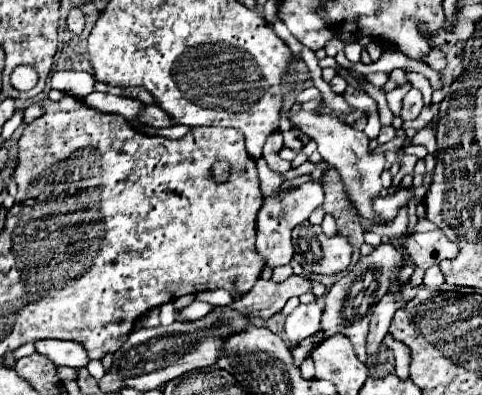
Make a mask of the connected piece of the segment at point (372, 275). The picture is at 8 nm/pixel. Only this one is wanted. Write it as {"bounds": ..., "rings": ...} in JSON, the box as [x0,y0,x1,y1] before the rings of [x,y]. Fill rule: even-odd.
{"bounds":[317,245,403,357],"rings":[[[379,245],[371,255],[361,257],[359,263],[329,289],[327,299],[325,299],[327,301],[325,303],[325,311],[323,311],[321,325],[319,325],[319,331],[323,333],[323,337],[317,343],[341,333],[341,335],[349,337],[349,341],[353,343],[355,353],[359,357],[365,357],[365,337],[363,335],[351,335],[351,325],[361,321],[369,313],[369,309],[375,303],[379,303],[381,297],[389,291],[391,279],[399,271],[401,261],[403,261],[403,255],[393,245]]]}

